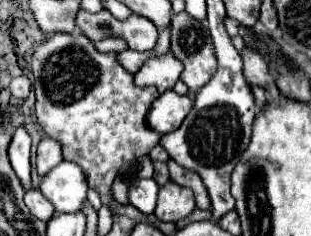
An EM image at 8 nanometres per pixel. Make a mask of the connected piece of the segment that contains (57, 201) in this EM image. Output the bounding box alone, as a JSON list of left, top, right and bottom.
[39,161,87,213]

